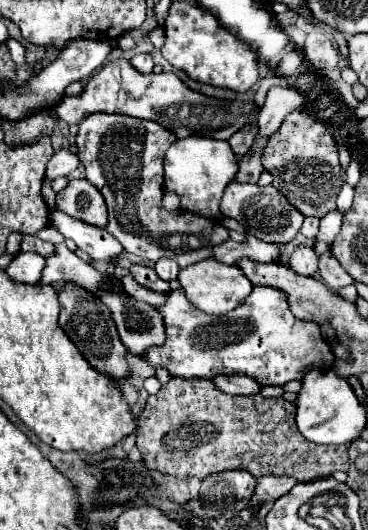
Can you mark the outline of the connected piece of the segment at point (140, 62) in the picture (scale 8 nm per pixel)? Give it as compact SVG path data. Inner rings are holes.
M136 55L136 57L132 57L130 63L132 63L132 67L134 67L136 71L140 71L140 73L144 73L144 75L152 73L152 69L154 69L154 61L152 61L150 55Z

